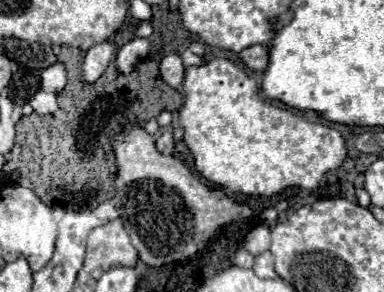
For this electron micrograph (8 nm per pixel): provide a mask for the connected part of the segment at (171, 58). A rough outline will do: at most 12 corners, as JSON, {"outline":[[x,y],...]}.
{"outline":[[178,53],[160,61],[162,79],[178,89],[184,65]]}

